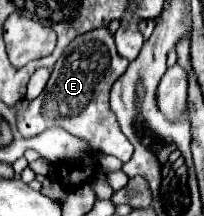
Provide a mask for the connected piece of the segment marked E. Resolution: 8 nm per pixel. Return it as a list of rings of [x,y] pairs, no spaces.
[[[106,26],[84,32],[68,44],[64,54],[56,62],[44,92],[36,100],[28,102],[28,108],[24,112],[16,112],[18,132],[24,138],[32,138],[48,128],[60,126],[88,144],[88,150],[74,160],[80,166],[68,166],[66,172],[64,166],[58,166],[58,176],[66,186],[84,184],[94,174],[96,154],[110,154],[120,158],[122,162],[128,162],[132,158],[134,148],[128,142],[128,138],[122,134],[118,120],[110,110],[110,102],[108,102],[112,84],[126,72],[126,68],[128,62],[122,60],[122,56],[118,56],[114,38]]]

